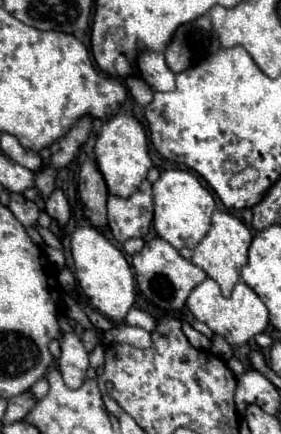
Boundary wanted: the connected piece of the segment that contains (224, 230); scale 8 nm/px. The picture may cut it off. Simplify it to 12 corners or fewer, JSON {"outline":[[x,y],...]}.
{"outline":[[214,212],[196,246],[200,266],[228,298],[248,262],[252,233],[230,212]]}

